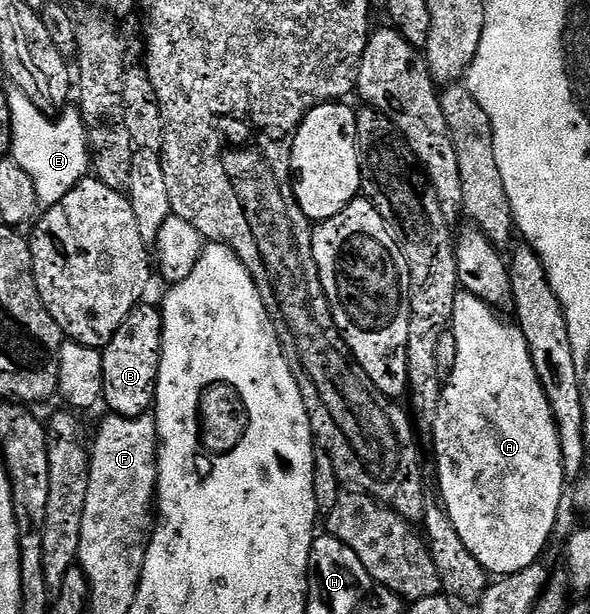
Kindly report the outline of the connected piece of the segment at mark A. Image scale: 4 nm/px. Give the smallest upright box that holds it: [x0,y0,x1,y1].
[432,292,568,576]

